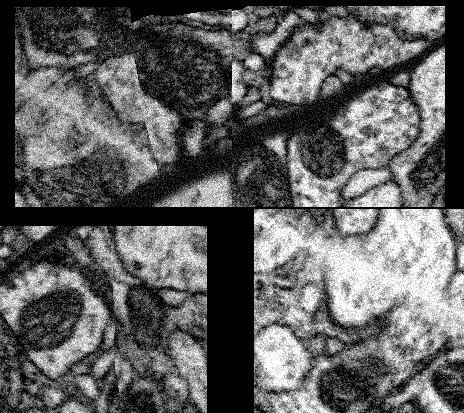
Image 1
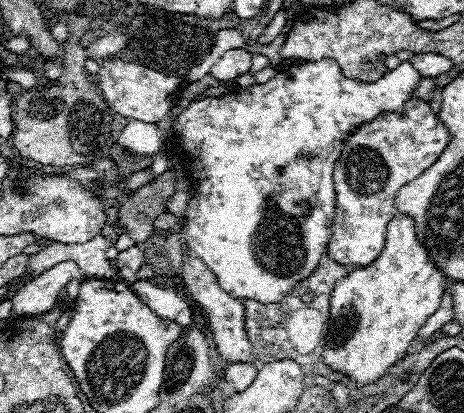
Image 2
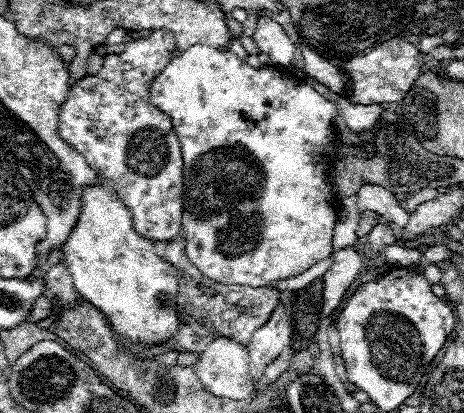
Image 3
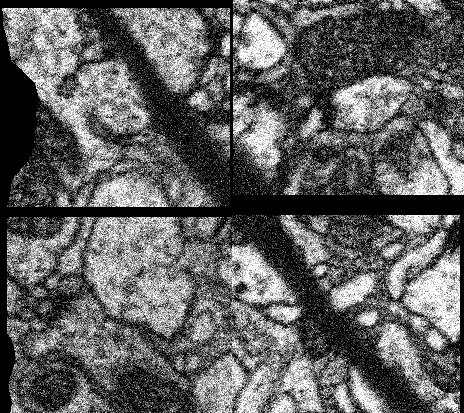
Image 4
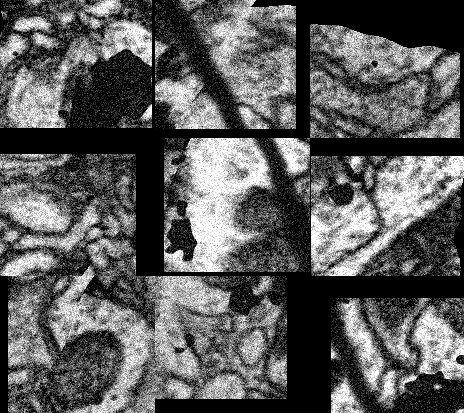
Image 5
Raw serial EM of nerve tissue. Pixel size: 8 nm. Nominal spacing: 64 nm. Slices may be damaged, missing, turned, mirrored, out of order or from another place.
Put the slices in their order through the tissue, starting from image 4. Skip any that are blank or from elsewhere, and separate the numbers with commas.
4, 1, 3, 5, 2

